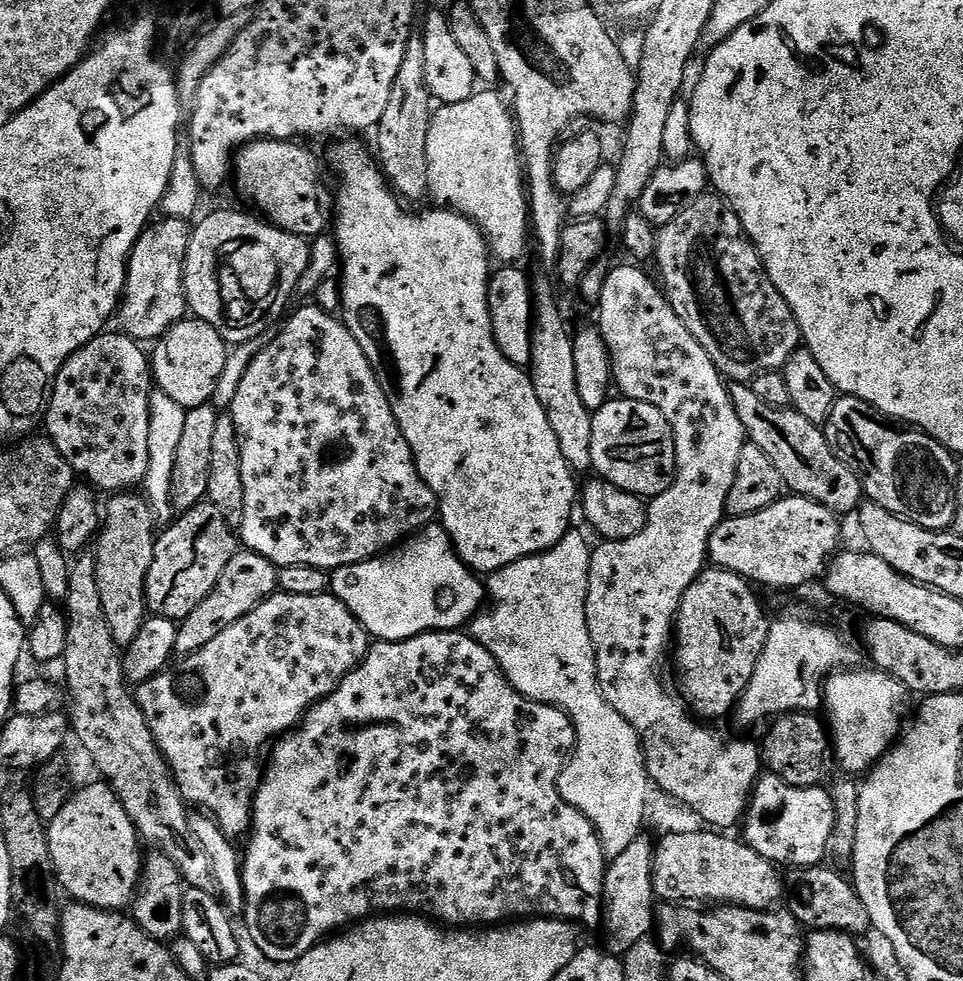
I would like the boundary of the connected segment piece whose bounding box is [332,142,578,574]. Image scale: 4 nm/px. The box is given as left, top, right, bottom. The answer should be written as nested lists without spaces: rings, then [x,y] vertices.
[[[340,142],[332,152],[332,168],[340,179],[340,193],[336,196],[336,208],[334,204],[334,239],[340,250],[339,263],[344,268],[344,316],[343,323],[347,324],[350,334],[362,346],[362,350],[372,363],[372,369],[380,377],[380,384],[388,395],[388,401],[392,407],[392,413],[396,419],[396,425],[400,433],[404,435],[404,441],[412,451],[412,458],[416,462],[416,471],[424,479],[425,484],[436,496],[438,505],[438,520],[445,532],[457,556],[477,574],[491,574],[504,568],[507,564],[513,564],[524,560],[527,556],[538,555],[550,551],[559,543],[560,539],[569,532],[568,519],[572,516],[572,503],[578,500],[578,484],[572,481],[574,472],[568,462],[560,456],[558,440],[551,429],[550,421],[538,395],[534,392],[532,379],[529,373],[519,364],[512,364],[500,353],[500,347],[496,344],[496,336],[492,332],[492,309],[488,294],[488,282],[490,279],[490,249],[483,232],[467,220],[451,210],[443,207],[433,207],[433,212],[424,212],[421,216],[415,216],[412,212],[404,212],[399,199],[394,195],[383,171],[374,163],[374,156],[367,152],[360,144],[348,144],[352,142]]]

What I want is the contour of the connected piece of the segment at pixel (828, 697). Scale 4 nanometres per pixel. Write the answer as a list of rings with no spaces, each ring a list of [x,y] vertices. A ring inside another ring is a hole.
[[[833,671],[822,688],[822,708],[828,711],[830,740],[836,760],[848,772],[867,773],[876,767],[885,752],[901,735],[906,689],[894,677],[872,672]],[[832,723],[832,728],[831,724]]]

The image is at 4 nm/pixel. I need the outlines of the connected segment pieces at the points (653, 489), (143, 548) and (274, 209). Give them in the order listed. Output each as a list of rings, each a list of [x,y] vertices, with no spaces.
[[[612,398],[591,415],[592,465],[603,479],[641,498],[660,496],[671,486],[676,477],[676,439],[662,410],[644,400]]]
[[[116,494],[102,512],[102,527],[95,541],[96,567],[94,573],[97,576],[98,591],[102,598],[102,610],[105,611],[106,622],[112,631],[112,636],[117,645],[127,646],[138,634],[138,630],[144,625],[146,619],[146,605],[144,603],[144,587],[150,570],[150,562],[154,554],[154,532],[152,536],[152,508],[149,501],[143,495]]]
[[[256,140],[235,153],[234,168],[236,164],[236,188],[241,198],[256,204],[255,211],[267,223],[295,236],[315,238],[327,229],[327,224],[329,227],[330,208],[324,205],[320,160],[308,148],[300,142]]]

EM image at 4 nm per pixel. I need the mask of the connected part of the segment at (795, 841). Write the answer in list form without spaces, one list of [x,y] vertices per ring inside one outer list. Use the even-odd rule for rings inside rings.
[[[764,774],[752,790],[742,821],[742,840],[777,866],[793,864],[796,870],[815,868],[825,863],[824,855],[829,855],[828,843],[835,821],[836,811],[827,787],[792,788],[780,776]]]

